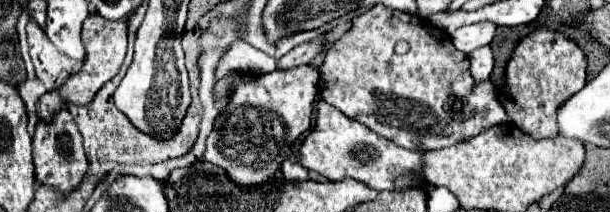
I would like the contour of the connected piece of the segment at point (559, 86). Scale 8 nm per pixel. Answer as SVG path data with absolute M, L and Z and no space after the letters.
M535 30L519 42L505 70L505 86L499 90L499 102L511 122L531 138L557 136L555 110L577 90L585 86L587 60L579 46L559 32Z

